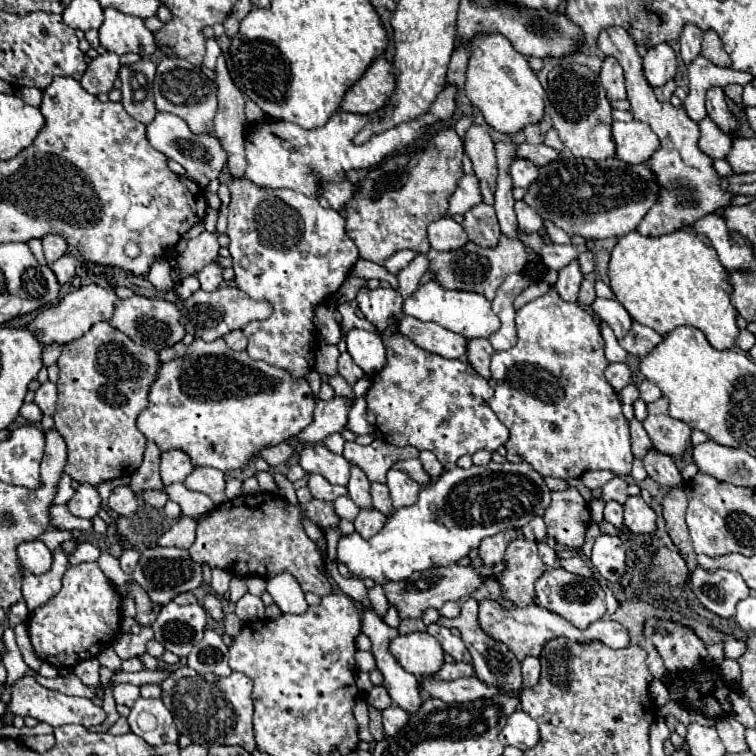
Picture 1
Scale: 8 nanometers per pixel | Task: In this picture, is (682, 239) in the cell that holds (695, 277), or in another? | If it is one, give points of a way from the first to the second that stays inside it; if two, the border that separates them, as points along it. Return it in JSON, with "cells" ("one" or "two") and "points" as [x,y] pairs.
{"cells":"one","points":[[690,258]]}

